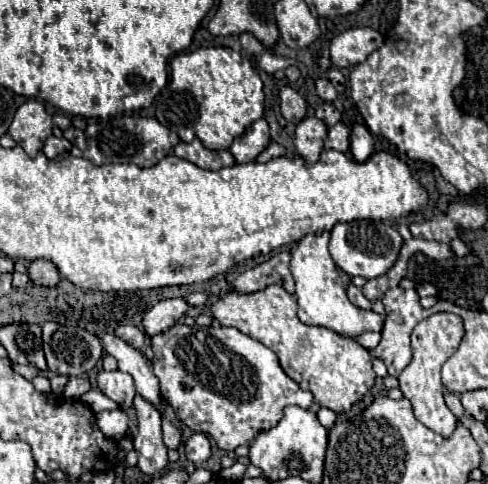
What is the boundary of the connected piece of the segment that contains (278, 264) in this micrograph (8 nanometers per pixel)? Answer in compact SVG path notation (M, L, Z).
M278 252L270 260L266 260L264 264L258 264L258 266L242 272L234 280L234 290L246 294L246 292L262 290L270 284L278 284L294 295L295 283L292 280L288 264L290 264L290 252Z

